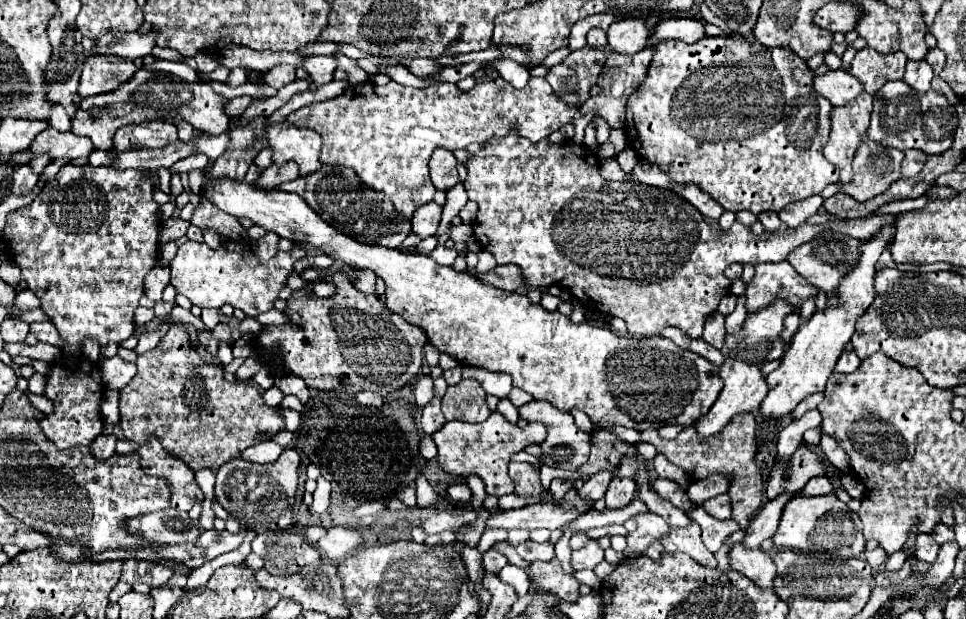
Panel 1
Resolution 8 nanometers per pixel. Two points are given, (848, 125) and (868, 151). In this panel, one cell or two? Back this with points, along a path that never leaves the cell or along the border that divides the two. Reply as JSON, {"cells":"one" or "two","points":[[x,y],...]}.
{"cells":"two","points":[[840,185],[848,186],[852,182],[852,163],[857,148],[860,147],[860,145],[863,143],[863,140],[865,139],[865,136],[867,136]]}

